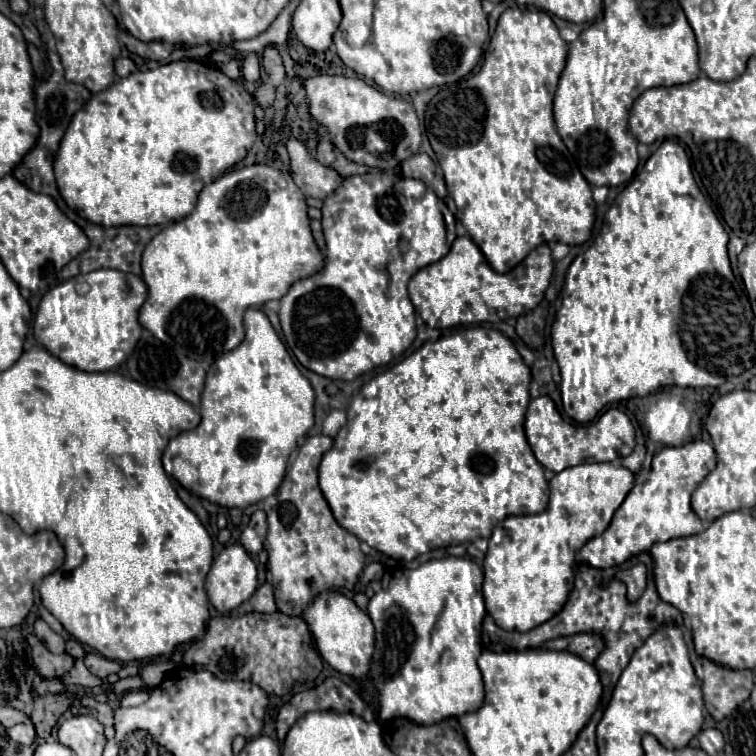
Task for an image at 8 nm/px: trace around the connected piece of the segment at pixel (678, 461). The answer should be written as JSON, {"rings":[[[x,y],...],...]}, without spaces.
{"rings":[[[695,440],[683,446],[667,446],[653,456],[651,474],[645,482],[637,482],[625,502],[613,514],[611,526],[602,535],[589,540],[576,554],[576,561],[597,569],[623,564],[629,556],[649,550],[655,542],[683,538],[703,532],[703,524],[691,510],[691,494],[699,482],[715,468],[715,450],[709,442]]]}

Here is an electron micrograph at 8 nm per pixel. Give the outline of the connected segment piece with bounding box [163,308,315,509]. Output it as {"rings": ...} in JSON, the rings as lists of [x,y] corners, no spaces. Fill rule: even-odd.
{"rings":[[[249,308],[245,312],[245,340],[231,352],[223,354],[221,358],[217,358],[213,362],[213,366],[209,368],[207,372],[207,380],[205,380],[205,390],[201,394],[200,415],[201,424],[189,432],[183,432],[179,436],[175,436],[169,446],[165,448],[163,453],[163,468],[167,475],[177,481],[183,488],[187,488],[191,494],[195,494],[201,499],[209,500],[209,502],[215,502],[219,506],[225,506],[225,508],[247,508],[255,502],[261,502],[263,498],[271,496],[277,492],[277,488],[281,486],[283,478],[285,478],[285,472],[287,472],[287,460],[289,460],[289,454],[291,450],[297,446],[297,440],[301,436],[307,434],[307,430],[313,426],[313,400],[315,400],[315,394],[313,394],[313,388],[309,384],[309,380],[299,372],[299,368],[295,366],[295,362],[291,360],[291,356],[285,346],[285,344],[277,336],[277,332],[273,330],[271,322],[267,320],[267,316],[261,312],[261,310],[253,310]]]}

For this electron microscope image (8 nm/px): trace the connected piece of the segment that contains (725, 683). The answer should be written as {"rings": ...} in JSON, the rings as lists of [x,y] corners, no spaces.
{"rings":[[[703,658],[703,668],[705,668],[703,678],[705,706],[715,720],[723,720],[749,698],[753,688],[753,672],[731,670],[707,658]]]}

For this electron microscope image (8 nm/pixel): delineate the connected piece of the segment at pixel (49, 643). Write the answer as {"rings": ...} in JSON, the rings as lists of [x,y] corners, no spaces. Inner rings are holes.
{"rings":[[[41,618],[35,622],[35,636],[47,646],[47,650],[51,650],[53,654],[63,654],[65,652],[65,640],[55,634]]]}

